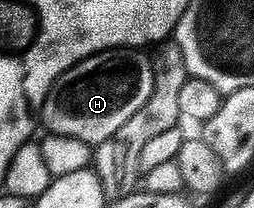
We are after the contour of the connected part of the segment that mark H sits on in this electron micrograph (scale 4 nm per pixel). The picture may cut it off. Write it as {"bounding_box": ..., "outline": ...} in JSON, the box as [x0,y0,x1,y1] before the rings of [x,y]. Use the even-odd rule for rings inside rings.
{"bounding_box":[41,49,153,145],"outline":[[[108,49],[80,59],[77,65],[61,73],[51,86],[41,108],[42,126],[44,123],[50,134],[77,137],[92,145],[106,141],[133,117],[133,113],[137,113],[137,109],[141,109],[141,105],[145,105],[145,101],[149,101],[149,93],[153,93],[153,59],[150,54],[143,54],[147,53],[139,49]]]}

